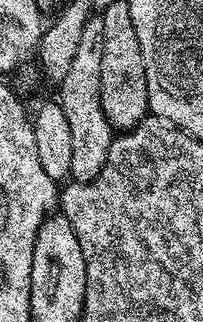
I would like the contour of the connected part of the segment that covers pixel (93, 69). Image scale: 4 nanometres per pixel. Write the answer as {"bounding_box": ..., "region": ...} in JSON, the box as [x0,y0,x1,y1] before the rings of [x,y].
{"bounding_box":[57,17,113,183],"region":[[[92,17],[85,21],[77,53],[69,64],[62,83],[58,84],[57,102],[65,109],[69,120],[69,138],[73,140],[73,157],[69,161],[70,178],[76,183],[88,183],[101,173],[109,157],[109,145],[113,138],[113,128],[101,109],[101,52],[105,49],[105,21]]]}

